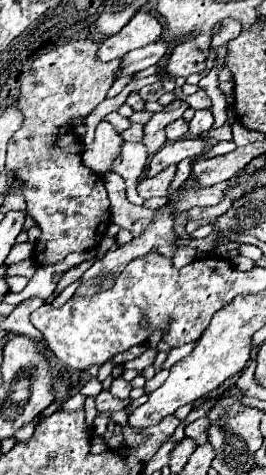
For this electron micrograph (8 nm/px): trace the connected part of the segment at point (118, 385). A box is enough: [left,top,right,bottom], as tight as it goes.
[110,378,132,400]

